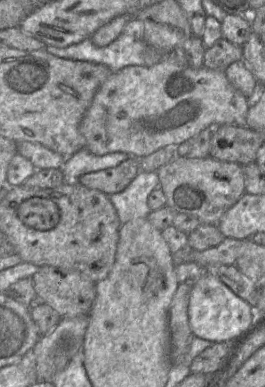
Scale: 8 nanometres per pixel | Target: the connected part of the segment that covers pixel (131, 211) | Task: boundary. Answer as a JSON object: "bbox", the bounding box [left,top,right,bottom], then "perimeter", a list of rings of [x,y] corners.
{"bbox":[110,171,159,224],"perimeter":[[[141,171],[126,189],[110,195],[110,201],[116,209],[120,223],[124,224],[137,218],[147,218],[151,212],[148,197],[159,185],[157,171]]]}

